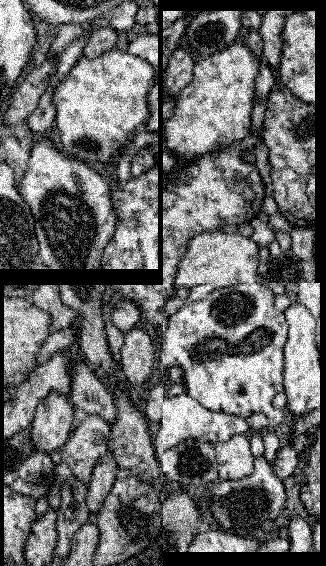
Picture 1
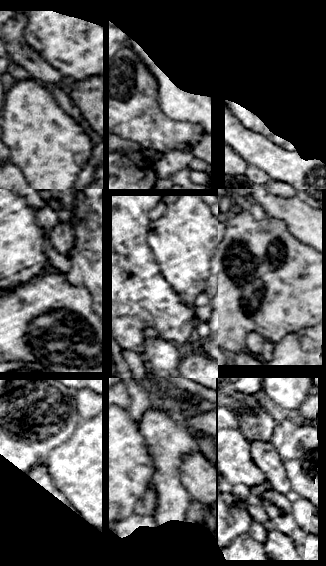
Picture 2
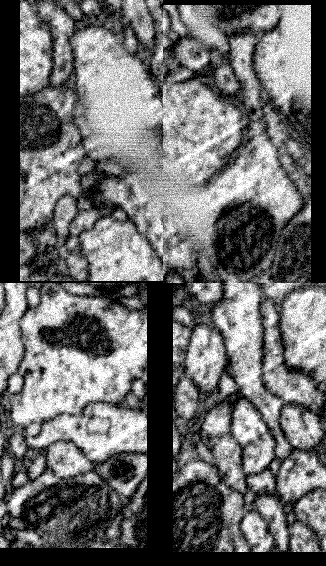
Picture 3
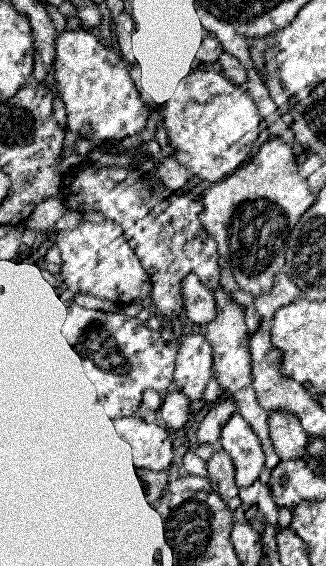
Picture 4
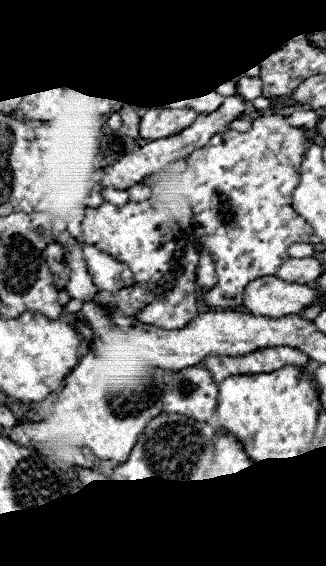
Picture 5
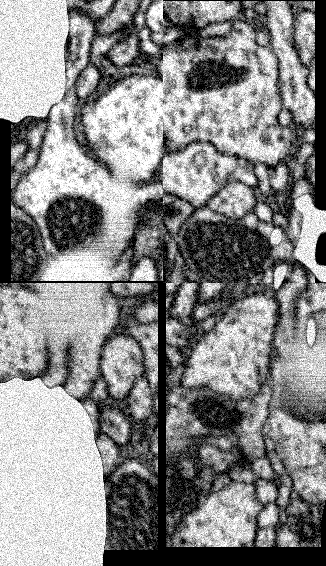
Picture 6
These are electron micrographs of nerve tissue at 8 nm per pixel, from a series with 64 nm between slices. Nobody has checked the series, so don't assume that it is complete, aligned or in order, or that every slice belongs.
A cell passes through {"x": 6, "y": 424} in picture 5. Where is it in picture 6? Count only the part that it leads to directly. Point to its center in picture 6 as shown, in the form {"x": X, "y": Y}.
{"x": 86, "y": 82}

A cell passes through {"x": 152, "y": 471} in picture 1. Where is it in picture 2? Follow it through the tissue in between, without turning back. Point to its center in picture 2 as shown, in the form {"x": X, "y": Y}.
{"x": 261, "y": 426}

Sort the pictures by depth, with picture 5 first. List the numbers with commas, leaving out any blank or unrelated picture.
5, 6, 3, 4, 2, 1

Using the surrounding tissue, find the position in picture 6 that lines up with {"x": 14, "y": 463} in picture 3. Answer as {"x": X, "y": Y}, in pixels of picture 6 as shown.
{"x": 283, "y": 200}

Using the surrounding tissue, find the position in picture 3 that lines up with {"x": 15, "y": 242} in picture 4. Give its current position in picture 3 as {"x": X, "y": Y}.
{"x": 34, "y": 240}

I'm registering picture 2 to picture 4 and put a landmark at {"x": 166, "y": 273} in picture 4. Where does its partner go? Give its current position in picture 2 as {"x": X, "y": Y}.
{"x": 155, "y": 304}

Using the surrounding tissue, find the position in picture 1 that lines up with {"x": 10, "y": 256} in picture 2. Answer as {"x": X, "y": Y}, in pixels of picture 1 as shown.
{"x": 98, "y": 130}

